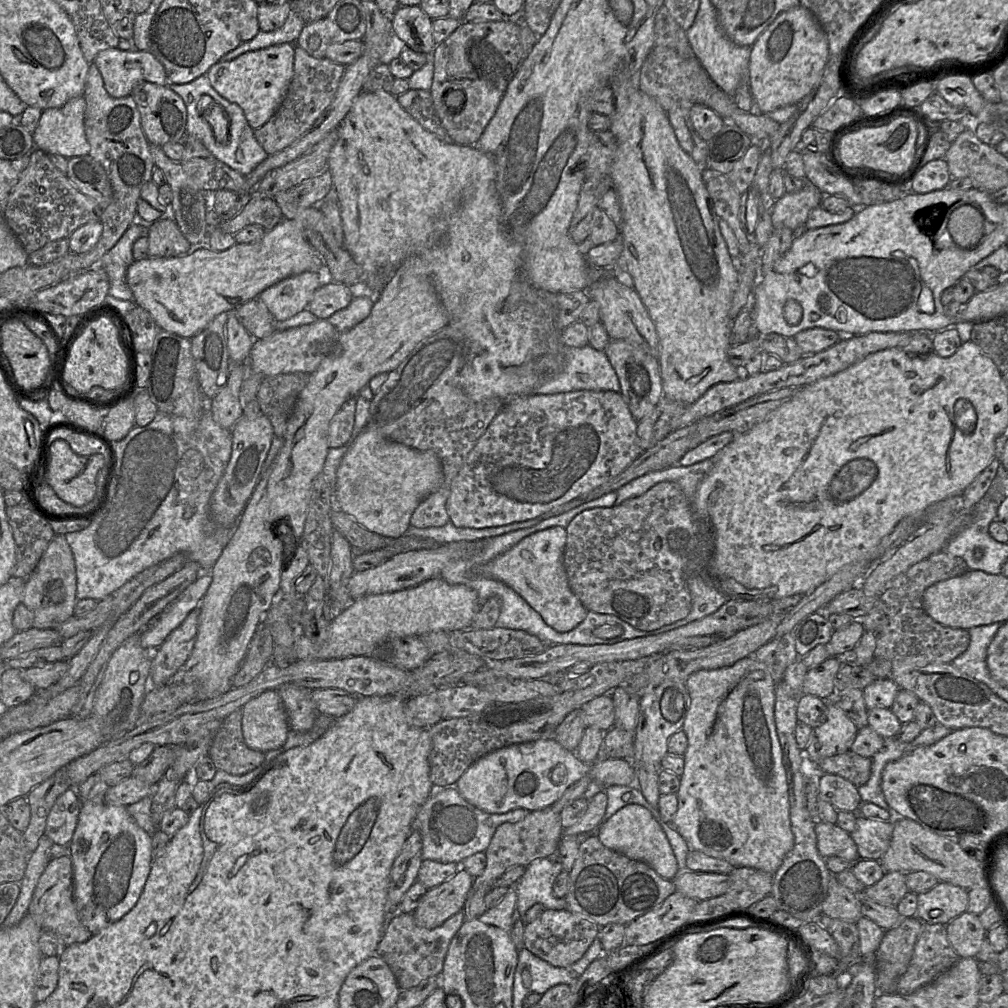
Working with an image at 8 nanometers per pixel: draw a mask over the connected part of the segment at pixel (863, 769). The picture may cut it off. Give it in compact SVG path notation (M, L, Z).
M847 751L825 758L817 766L810 766L810 769L819 773L837 774L858 788L870 778L871 759Z

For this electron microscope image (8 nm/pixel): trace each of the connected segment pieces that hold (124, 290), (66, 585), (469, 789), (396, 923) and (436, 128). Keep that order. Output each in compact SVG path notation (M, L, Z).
M139 218L122 235L115 246L102 256L99 266L106 272L110 287L109 295L120 300L134 300L133 293L127 283L127 269L135 261L133 244L143 235L148 236L148 228L152 223Z
M55 534L37 566L26 578L22 603L34 616L33 628L55 629L58 625L74 615L77 579L75 560L65 535Z
M554 738L492 751L476 760L454 786L466 801L488 813L506 813L517 808L536 811L551 807L572 784L586 775L603 787L620 785L639 789L635 765L630 759L598 758L593 763L584 763L576 752L567 750Z
M460 911L440 926L427 929L415 923L413 914L398 912L388 923L376 955L390 967L400 990L408 990L427 978L440 976L449 944L463 923L464 913Z
M409 89L396 96L398 103L409 113L424 129L433 133L440 139L447 139L447 131L434 109L430 90Z

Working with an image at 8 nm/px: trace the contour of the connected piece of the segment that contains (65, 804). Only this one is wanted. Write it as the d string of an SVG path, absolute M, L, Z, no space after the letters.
M74 788L67 789L55 801L46 821L45 835L59 846L68 846L80 815L81 799Z

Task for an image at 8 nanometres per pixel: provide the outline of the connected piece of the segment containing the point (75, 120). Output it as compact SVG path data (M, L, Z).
M80 95L61 107L44 110L33 133L35 147L68 159L88 155L90 144L84 127L85 108L84 96Z

